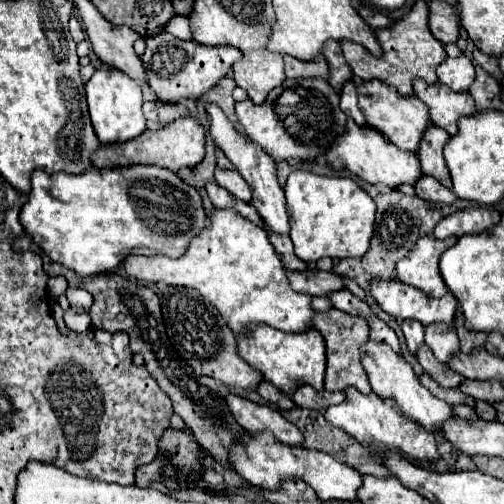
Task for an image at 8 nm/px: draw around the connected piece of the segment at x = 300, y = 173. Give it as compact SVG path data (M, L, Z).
M295 170L285 184L287 214L291 220L291 240L295 254L303 262L319 258L361 258L373 236L375 202L351 178L317 176L307 170Z

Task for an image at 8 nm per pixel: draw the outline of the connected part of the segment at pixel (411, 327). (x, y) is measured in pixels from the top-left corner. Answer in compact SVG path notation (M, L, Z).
M405 322L405 324L401 324L401 330L403 330L403 334L405 334L409 352L411 352L411 354L417 354L419 346L425 344L425 340L423 340L425 328L423 328L419 322Z

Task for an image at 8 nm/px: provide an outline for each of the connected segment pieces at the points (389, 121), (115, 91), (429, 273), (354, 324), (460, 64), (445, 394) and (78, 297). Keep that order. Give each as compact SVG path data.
M379 80L363 82L357 88L357 94L359 94L359 108L363 110L365 120L371 128L379 130L389 142L393 142L401 150L409 150L409 152L419 150L423 132L429 128L431 118L429 118L429 108L417 96L403 98L403 96L397 94L395 88L389 88Z
M103 66L95 70L95 74L85 86L87 86L87 104L89 104L91 122L101 144L123 144L127 140L137 138L143 130L147 130L141 112L141 104L143 104L141 86L135 80L131 80L127 74L123 74L117 68Z
M423 236L415 242L413 250L399 260L395 272L397 280L409 284L429 298L441 298L447 294L445 282L439 274L439 256L449 250L457 240L451 236L447 240L437 240L433 236Z
M331 308L327 312L319 312L315 316L315 320L313 320L313 326L315 326L315 330L319 330L319 334L323 336L325 346L327 346L325 390L335 392L335 390L345 390L345 388L353 386L363 394L371 394L371 384L369 384L367 372L365 372L363 364L361 364L361 346L369 340L367 320Z
M465 54L447 58L437 66L437 78L455 92L467 92L475 80L475 66Z
M423 374L421 378L421 384L435 396L435 398L439 398L439 400L445 400L445 402L449 402L449 404L467 404L467 406L475 406L475 400L473 398L469 398L469 396L465 396L459 388L455 388L455 390L445 390L445 388L441 388L429 374Z
M67 288L67 300L77 312L88 312L93 303L91 294L81 288Z

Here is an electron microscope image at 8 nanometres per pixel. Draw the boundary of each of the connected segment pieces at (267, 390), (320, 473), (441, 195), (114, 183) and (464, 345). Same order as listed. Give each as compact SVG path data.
M263 380L263 382L259 384L257 392L259 392L259 396L261 396L263 400L267 400L271 406L277 406L277 402L279 402L279 390L277 390L271 382Z
M269 432L255 436L245 434L241 442L231 448L229 462L235 466L235 472L241 478L269 492L277 492L283 484L283 478L297 478L309 484L319 496L319 500L357 500L357 490L363 484L363 476L355 468L335 460L331 454L307 448L287 448L275 442L275 438Z
M421 176L419 182L415 184L415 192L419 198L423 198L427 202L439 202L439 204L449 204L449 206L457 202L457 196L449 188L443 188L431 176Z
M127 166L113 170L89 168L83 174L47 174L35 170L31 176L33 190L27 204L21 208L21 224L27 234L39 242L45 254L79 276L97 276L99 272L113 272L127 256L151 252L169 258L179 258L187 252L189 242L199 236L207 224L207 216L201 204L199 192L185 184L177 174L159 166Z
M457 312L457 318L455 318L455 332L459 336L459 342L461 342L461 352L465 354L471 354L475 348L483 348L485 346L485 340L487 340L487 334L483 332L469 332L465 326L463 326L463 316Z

